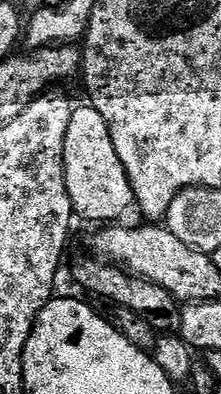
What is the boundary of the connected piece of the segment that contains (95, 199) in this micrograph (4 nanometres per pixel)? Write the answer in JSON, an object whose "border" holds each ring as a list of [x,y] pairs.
{"border":[[[90,105],[77,106],[70,117],[70,129],[66,129],[66,149],[64,150],[64,172],[66,189],[70,193],[72,210],[77,216],[89,219],[96,225],[116,221],[119,215],[133,206],[132,186],[126,169],[114,149],[110,129],[102,121],[102,113]]]}

